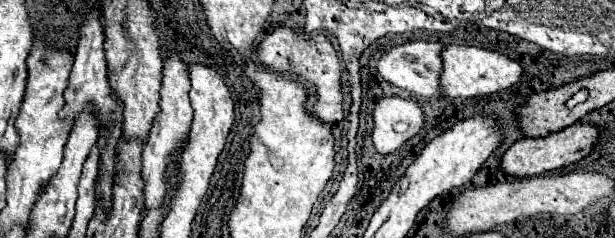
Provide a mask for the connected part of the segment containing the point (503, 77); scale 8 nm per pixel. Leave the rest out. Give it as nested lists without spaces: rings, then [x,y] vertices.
[[[445,46],[443,50],[443,74],[441,74],[441,94],[449,98],[473,98],[483,94],[501,92],[511,88],[523,76],[521,64],[515,60],[477,46]]]

